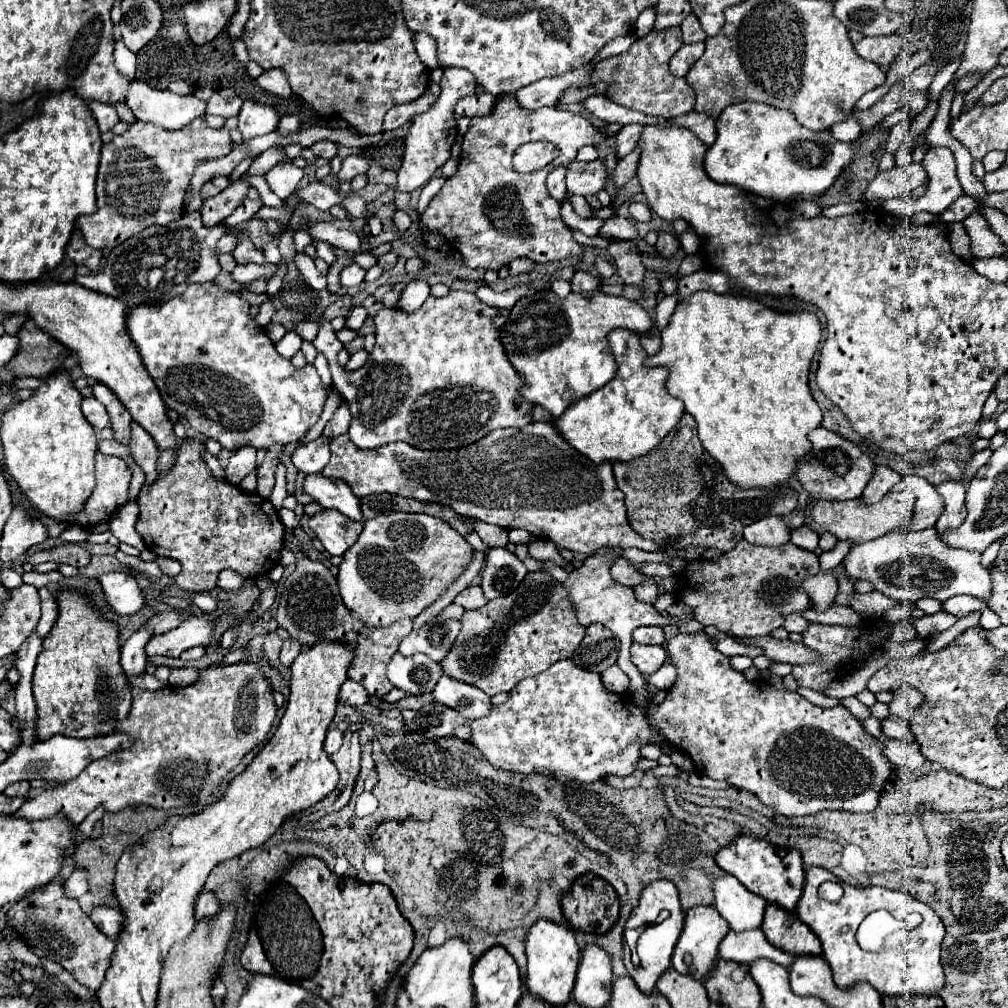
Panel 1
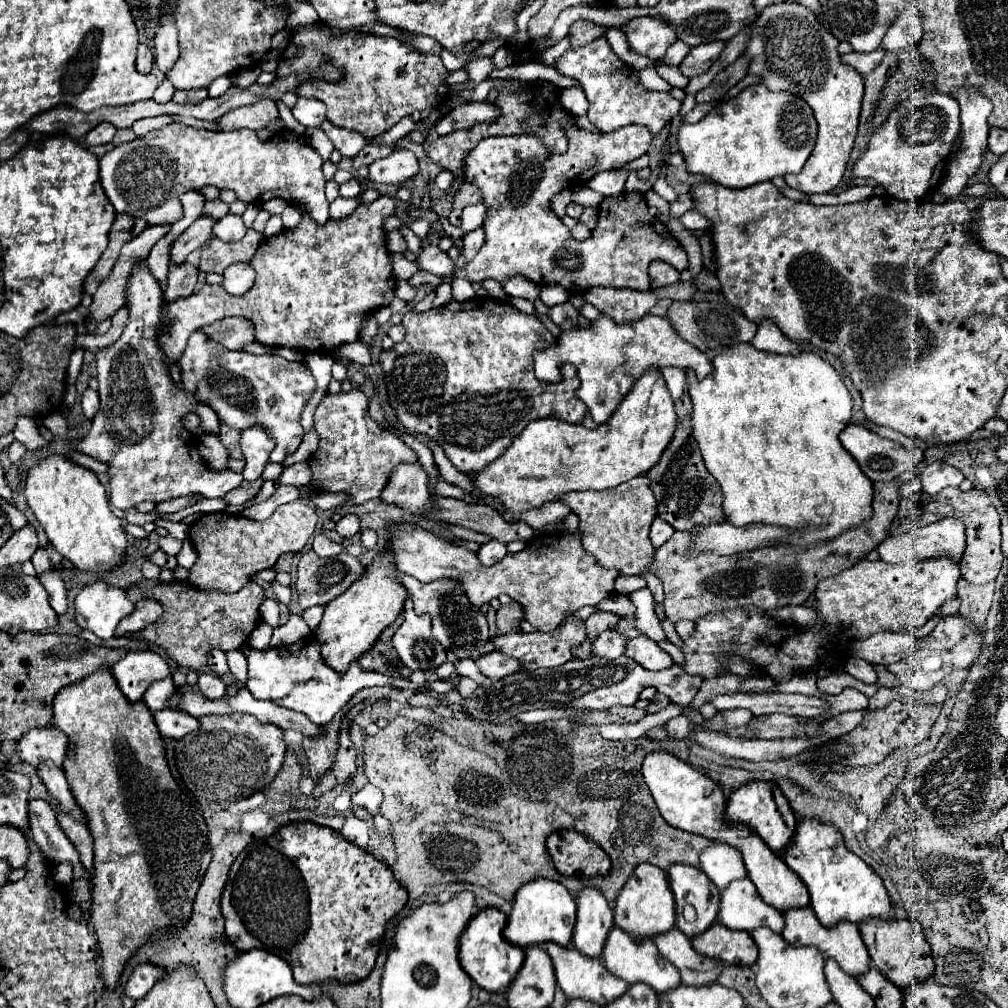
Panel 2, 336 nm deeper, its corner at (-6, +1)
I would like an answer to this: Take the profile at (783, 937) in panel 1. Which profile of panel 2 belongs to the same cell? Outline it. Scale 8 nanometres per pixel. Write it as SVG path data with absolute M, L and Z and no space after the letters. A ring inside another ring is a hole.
M651 751L643 761L643 777L653 793L657 809L669 825L695 835L703 835L711 841L721 841L725 845L735 847L741 853L747 875L755 883L765 903L773 905L779 911L809 905L807 887L803 885L803 881L799 881L799 877L795 877L795 873L791 873L791 869L787 869L787 863L777 853L773 853L761 841L761 837L755 831L751 831L751 827L725 819L727 801L723 789L709 775L667 751Z

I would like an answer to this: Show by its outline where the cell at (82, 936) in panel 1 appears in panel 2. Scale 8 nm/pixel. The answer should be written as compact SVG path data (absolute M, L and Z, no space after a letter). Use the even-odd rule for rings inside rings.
M137 965L127 981L125 995L133 999L143 999L153 989L153 985L161 981L161 975L161 969L157 969L155 965Z

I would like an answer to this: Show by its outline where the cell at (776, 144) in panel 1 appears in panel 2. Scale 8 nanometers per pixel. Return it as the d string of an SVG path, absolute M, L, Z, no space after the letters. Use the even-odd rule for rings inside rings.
M761 83L743 89L701 121L683 123L677 143L689 173L703 175L723 187L743 189L777 175L799 173L815 147L815 137L813 109L801 97L787 91L773 93Z

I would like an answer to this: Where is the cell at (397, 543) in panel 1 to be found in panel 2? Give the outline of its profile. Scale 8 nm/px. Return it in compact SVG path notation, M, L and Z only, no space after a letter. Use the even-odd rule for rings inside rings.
M401 463L397 465L393 471L391 471L391 477L389 477L389 483L387 487L383 489L381 493L381 499L387 501L389 505L397 505L405 511L411 511L413 515L419 515L419 517L427 517L425 511L431 509L431 493L427 489L427 473L423 469L421 463Z

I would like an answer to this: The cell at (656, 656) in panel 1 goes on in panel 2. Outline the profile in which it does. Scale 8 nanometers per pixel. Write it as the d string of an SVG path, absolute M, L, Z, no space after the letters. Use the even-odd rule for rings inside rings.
M643 635L627 641L625 657L631 657L635 663L639 663L651 671L661 671L675 663L669 653L665 653L655 641L651 641L649 637L643 637Z

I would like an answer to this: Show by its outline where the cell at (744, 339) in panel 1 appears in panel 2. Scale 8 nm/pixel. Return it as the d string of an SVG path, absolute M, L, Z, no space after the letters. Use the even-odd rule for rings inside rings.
M741 343L741 345L733 345L729 347L723 355L717 355L713 359L713 367L715 371L711 375L707 375L705 379L697 379L693 373L687 375L689 381L689 395L693 399L693 435L697 439L697 445L701 449L703 461L709 469L709 473L717 479L721 493L723 493L723 513L725 519L735 525L735 527L743 527L747 523L763 523L763 525L779 525L779 527L787 527L794 531L786 539L782 539L778 544L790 544L800 548L811 547L829 539L835 539L837 535L841 535L845 529L857 527L863 521L867 521L871 517L871 503L873 503L873 483L871 479L857 467L859 463L847 453L847 449L843 449L841 441L839 441L839 433L849 425L851 421L851 395L843 383L843 379L839 377L839 373L827 363L823 361L819 355L815 353L801 353L797 357L793 355L777 355L777 353L765 353L765 351L757 351L755 347L751 347L749 343Z

